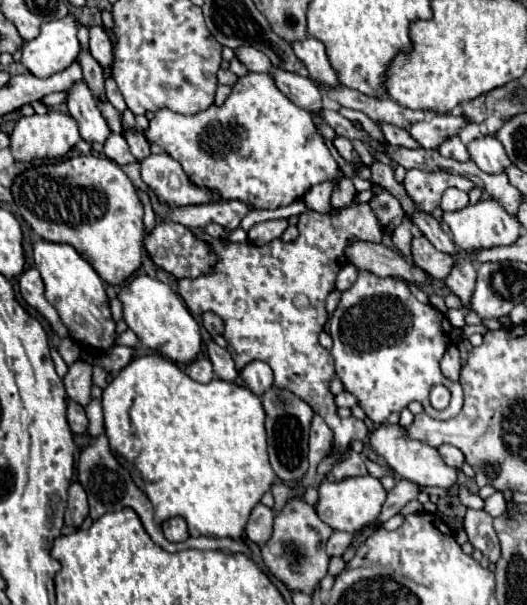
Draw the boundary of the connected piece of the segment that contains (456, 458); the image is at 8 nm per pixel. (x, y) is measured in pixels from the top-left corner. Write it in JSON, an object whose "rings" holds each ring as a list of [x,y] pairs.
{"rings":[[[441,445],[437,451],[439,451],[439,455],[443,457],[443,461],[445,461],[447,465],[453,465],[455,469],[459,469],[461,463],[465,461],[463,453],[461,453],[457,447],[453,447],[453,445]]]}

